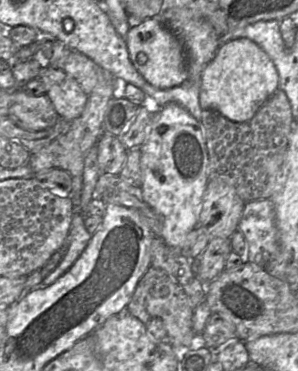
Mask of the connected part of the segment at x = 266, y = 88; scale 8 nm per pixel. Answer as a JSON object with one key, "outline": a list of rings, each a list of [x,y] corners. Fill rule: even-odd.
{"outline":[[[247,38],[231,40],[219,46],[213,60],[203,70],[199,104],[202,109],[216,111],[230,121],[236,123],[247,122],[252,119],[259,108],[278,90],[278,83],[277,70],[261,48]]]}

